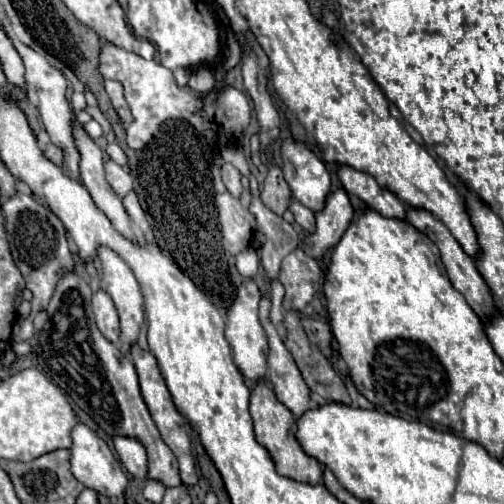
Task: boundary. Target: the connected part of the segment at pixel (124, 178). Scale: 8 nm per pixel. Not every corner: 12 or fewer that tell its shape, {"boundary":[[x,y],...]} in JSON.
{"boundary":[[113,160],[105,162],[107,182],[119,198],[133,190],[131,176]]}

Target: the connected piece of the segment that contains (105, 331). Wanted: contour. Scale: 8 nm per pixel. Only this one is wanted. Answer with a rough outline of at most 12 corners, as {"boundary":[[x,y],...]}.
{"boundary":[[107,292],[93,296],[93,312],[101,334],[121,344],[119,316]]}

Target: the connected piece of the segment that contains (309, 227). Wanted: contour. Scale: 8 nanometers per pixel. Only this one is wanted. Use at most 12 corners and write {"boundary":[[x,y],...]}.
{"boundary":[[291,200],[289,210],[305,234],[315,232],[315,214]]}

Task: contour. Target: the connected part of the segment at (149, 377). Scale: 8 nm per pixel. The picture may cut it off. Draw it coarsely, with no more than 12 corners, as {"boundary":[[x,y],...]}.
{"boundary":[[133,344],[141,396],[185,486],[197,484],[187,420],[157,358]]}

